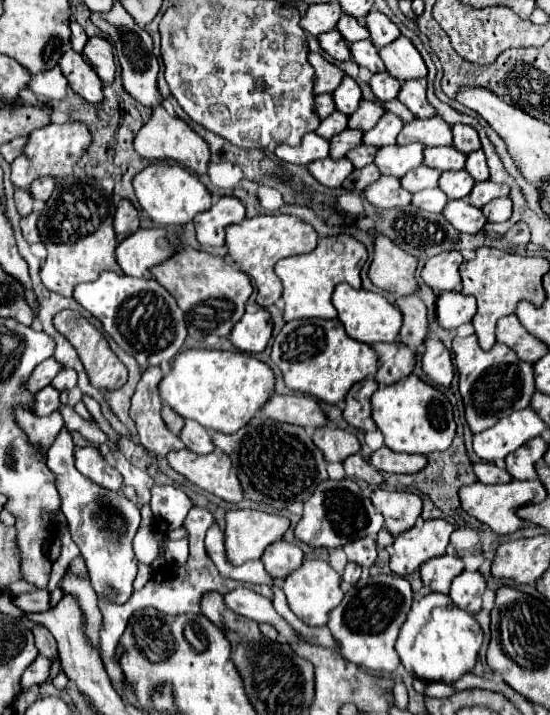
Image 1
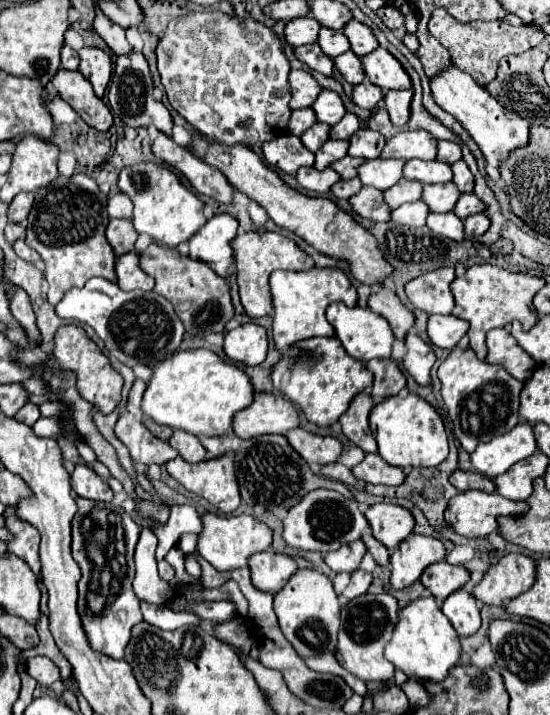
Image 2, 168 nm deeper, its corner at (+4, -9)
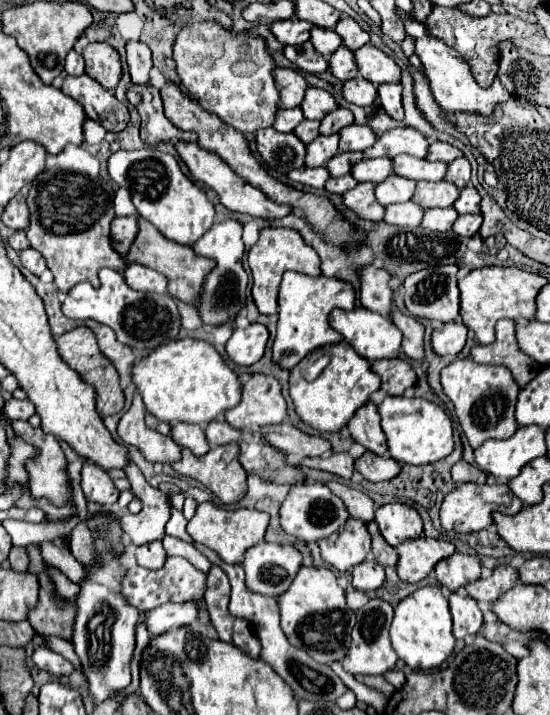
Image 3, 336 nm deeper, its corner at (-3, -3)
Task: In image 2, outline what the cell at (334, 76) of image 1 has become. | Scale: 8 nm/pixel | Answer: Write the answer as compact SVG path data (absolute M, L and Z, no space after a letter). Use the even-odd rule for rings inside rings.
M291 70L289 74L289 84L291 84L291 90L293 90L293 98L289 102L291 110L297 110L297 108L309 108L317 94L323 90L317 80L305 72L305 70Z

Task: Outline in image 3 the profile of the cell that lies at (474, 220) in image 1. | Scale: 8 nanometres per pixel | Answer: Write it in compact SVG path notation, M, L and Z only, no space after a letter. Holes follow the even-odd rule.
M452 206L448 208L430 208L424 212L424 220L422 226L428 230L436 230L436 232L448 232L452 230L452 224L456 222L458 214Z

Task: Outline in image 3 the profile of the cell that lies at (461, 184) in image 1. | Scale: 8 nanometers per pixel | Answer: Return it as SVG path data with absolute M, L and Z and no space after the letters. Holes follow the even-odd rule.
M422 180L418 182L412 200L422 208L446 208L446 206L452 206L458 196L460 196L460 188L456 188L456 184L452 182Z

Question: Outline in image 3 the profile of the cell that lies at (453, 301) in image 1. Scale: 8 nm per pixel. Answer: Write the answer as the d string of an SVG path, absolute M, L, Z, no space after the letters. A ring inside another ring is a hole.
M462 322L440 324L432 332L432 348L440 356L456 356L466 344L468 328Z

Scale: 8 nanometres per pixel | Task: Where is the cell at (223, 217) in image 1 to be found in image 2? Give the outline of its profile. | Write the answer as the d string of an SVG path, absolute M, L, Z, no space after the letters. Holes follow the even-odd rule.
M215 214L189 240L189 258L207 262L219 276L227 278L233 264L231 242L237 236L239 222L229 214Z

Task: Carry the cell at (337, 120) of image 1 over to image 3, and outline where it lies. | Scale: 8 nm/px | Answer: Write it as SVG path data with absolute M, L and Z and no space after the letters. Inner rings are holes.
M304 120L304 122L300 122L300 124L296 126L294 134L300 136L300 140L304 140L304 144L310 144L314 138L320 136L318 128L320 128L320 122L318 122L318 120Z

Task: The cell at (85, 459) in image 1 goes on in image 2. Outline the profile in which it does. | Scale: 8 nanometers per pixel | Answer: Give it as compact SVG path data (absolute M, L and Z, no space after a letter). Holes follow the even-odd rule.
M85 464L75 466L75 470L71 474L71 486L73 486L73 492L81 498L95 500L95 502L113 500L113 490L109 488L109 484L101 476L97 476L91 468L87 468Z

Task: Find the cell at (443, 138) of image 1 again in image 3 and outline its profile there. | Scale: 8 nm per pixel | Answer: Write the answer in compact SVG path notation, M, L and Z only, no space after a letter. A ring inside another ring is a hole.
M402 126L402 128L394 128L384 132L378 142L368 148L368 152L364 152L366 158L378 158L378 156L388 156L394 158L398 154L410 154L416 158L426 158L430 148L428 138L418 132L412 126Z

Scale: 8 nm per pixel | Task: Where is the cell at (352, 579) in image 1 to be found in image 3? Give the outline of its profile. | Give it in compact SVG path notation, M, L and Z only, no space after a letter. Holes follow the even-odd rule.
M368 558L358 566L354 566L352 576L354 576L354 582L352 582L354 588L362 592L374 592L384 582L384 568L374 558Z

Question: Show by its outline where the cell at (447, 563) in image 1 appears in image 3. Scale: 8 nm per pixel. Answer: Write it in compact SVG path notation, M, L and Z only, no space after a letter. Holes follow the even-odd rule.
M454 552L452 556L448 556L448 558L440 560L440 564L436 564L434 574L442 586L456 592L458 588L480 578L480 560L478 560L478 556Z

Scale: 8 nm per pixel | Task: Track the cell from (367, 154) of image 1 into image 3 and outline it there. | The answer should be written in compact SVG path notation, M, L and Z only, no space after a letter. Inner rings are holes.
M340 152L340 154L336 154L336 156L326 164L326 168L328 168L330 176L344 176L344 174L350 174L352 166L354 166L356 162L360 162L362 158L364 158L362 152Z

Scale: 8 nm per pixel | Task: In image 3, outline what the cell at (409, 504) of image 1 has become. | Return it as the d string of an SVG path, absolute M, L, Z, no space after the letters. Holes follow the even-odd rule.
M386 504L376 510L376 524L390 546L398 546L408 538L422 534L422 518L408 504Z

